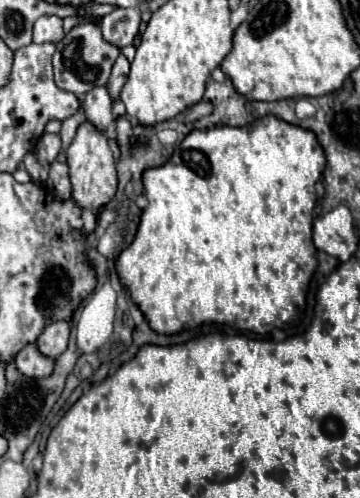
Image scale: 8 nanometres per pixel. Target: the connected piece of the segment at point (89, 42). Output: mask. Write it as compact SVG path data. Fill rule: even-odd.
M98 23L78 25L56 45L56 53L52 59L56 85L64 91L70 91L70 93L82 97L90 89L108 83L110 69L118 55L120 55L120 49L116 45L110 45L110 41L106 41L102 37L102 29Z

